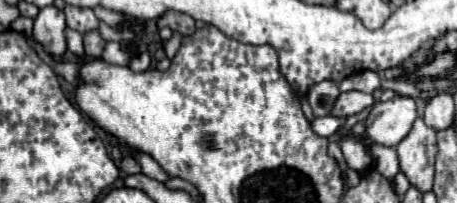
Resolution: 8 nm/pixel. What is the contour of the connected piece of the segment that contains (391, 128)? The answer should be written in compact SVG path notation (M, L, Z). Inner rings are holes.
M395 95L387 103L375 103L371 115L365 119L367 141L369 143L381 143L381 145L387 145L387 147L395 147L409 135L417 117L419 117L419 111L417 111L417 103L415 103L413 97Z

